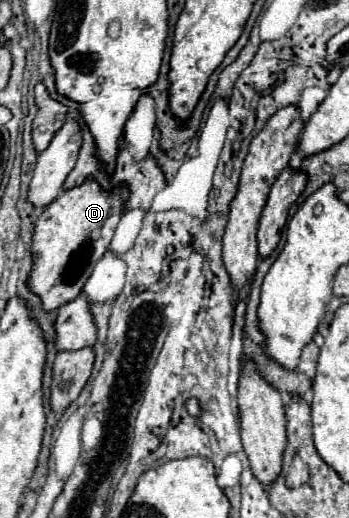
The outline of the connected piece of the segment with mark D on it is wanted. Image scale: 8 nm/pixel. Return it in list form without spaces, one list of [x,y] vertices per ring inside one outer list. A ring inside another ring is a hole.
[[[87,178],[83,184],[65,190],[65,194],[43,208],[33,234],[31,252],[35,264],[29,286],[41,296],[45,310],[57,310],[81,294],[93,266],[111,244],[127,198],[129,188],[117,186],[113,190],[103,190],[97,180]]]

